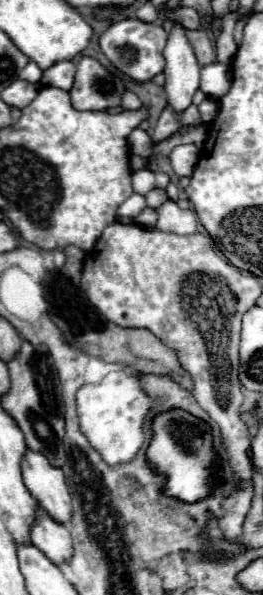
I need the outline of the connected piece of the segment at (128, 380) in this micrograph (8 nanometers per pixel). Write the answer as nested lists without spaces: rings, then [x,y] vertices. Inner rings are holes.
[[[127,368],[109,372],[101,384],[83,386],[77,392],[77,416],[81,432],[87,436],[91,446],[101,454],[101,458],[115,466],[129,462],[143,444],[143,420],[149,414],[153,400],[145,396],[139,388],[139,378]]]

